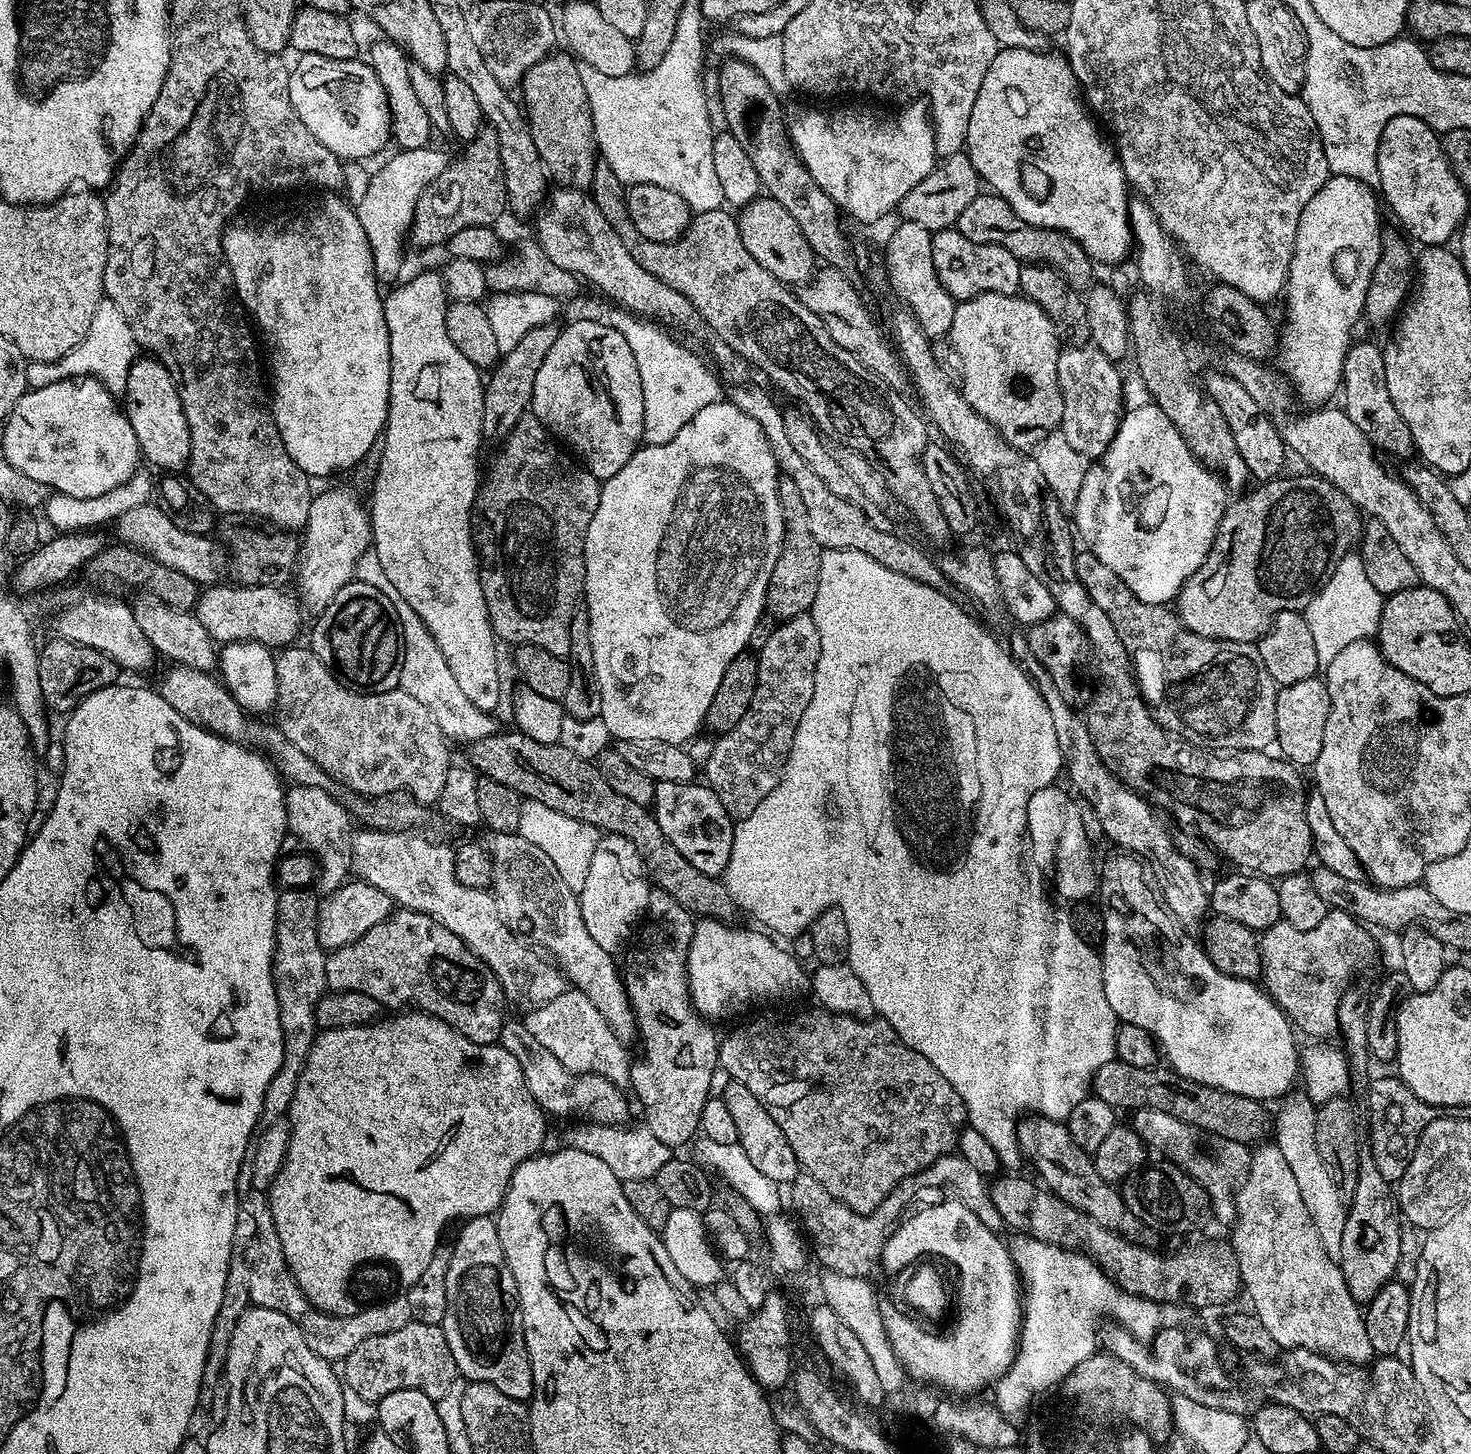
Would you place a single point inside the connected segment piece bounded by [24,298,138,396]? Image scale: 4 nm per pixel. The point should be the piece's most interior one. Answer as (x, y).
(109, 349)

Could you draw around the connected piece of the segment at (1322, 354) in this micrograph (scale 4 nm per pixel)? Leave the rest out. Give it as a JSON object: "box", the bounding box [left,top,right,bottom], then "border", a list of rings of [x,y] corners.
{"box":[1274,175,1384,406],"border":[[[1329,175],[1327,182],[1322,186],[1322,190],[1318,190],[1318,194],[1314,194],[1314,198],[1310,198],[1310,202],[1306,202],[1306,206],[1302,210],[1302,218],[1298,218],[1298,230],[1294,238],[1292,257],[1290,258],[1290,266],[1288,267],[1288,282],[1282,293],[1283,299],[1288,299],[1288,321],[1285,322],[1284,328],[1282,324],[1282,331],[1278,336],[1278,351],[1274,360],[1275,363],[1280,363],[1281,369],[1279,368],[1279,371],[1282,373],[1283,379],[1291,385],[1295,395],[1296,392],[1300,395],[1300,400],[1304,403],[1304,406],[1327,405],[1329,401],[1331,401],[1328,399],[1330,399],[1335,392],[1337,395],[1337,393],[1341,391],[1344,378],[1344,359],[1348,353],[1348,345],[1353,343],[1354,340],[1352,327],[1354,327],[1359,320],[1362,320],[1364,316],[1364,303],[1366,302],[1368,287],[1372,281],[1374,270],[1378,266],[1380,252],[1384,249],[1380,241],[1382,235],[1382,227],[1380,228],[1380,208],[1382,212],[1381,201],[1373,189],[1366,187],[1362,182],[1358,182],[1354,178]]]}

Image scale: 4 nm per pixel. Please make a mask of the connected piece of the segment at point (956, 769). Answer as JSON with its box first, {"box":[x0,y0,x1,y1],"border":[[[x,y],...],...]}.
{"box":[722,548,1118,1170],"border":[[[837,548],[821,551],[818,594],[810,613],[814,626],[818,626],[820,639],[814,694],[798,722],[778,786],[758,802],[754,814],[735,821],[734,846],[730,846],[730,862],[722,879],[737,909],[741,913],[749,912],[757,925],[777,937],[791,938],[806,932],[822,910],[842,910],[850,930],[847,964],[862,978],[862,986],[866,986],[866,994],[870,994],[870,1002],[874,1002],[876,1016],[894,1026],[898,1038],[902,1038],[910,1050],[918,1050],[918,1054],[958,1090],[958,1098],[962,1098],[968,1115],[967,1123],[994,1146],[1005,1169],[1016,1170],[1022,1164],[1020,1144],[1016,1141],[1016,1125],[1022,1114],[1067,1121],[1074,1106],[1090,1095],[1097,1070],[1117,1059],[1118,1021],[1114,1010],[1110,1010],[1110,1002],[1106,1002],[1101,953],[1097,949],[1095,952],[1076,933],[1071,918],[1059,908],[1059,903],[1048,901],[1045,881],[1032,863],[1026,843],[1026,802],[1030,802],[1030,794],[1053,787],[1057,783],[1056,775],[1061,775],[1064,766],[1050,710],[1046,710],[1046,702],[1036,685],[1013,660],[1011,651],[1001,641],[1000,645],[992,639],[983,628],[985,625],[963,612],[950,597],[948,592],[939,592],[922,582],[914,582],[914,578],[906,578],[906,574],[886,570],[886,566],[874,562],[870,554]]]}

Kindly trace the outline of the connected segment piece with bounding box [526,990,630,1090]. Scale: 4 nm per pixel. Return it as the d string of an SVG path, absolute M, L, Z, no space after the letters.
M565 990L558 994L558 998L554 998L554 1002L546 1002L546 1006L527 1013L526 1023L530 1034L534 1034L534 1038L542 1042L542 1046L550 1050L554 1058L558 1058L558 1062L566 1071L599 1076L621 1090L629 1087L629 1049L620 1043L614 1030L610 1030L606 1018L598 1014L594 1002L590 1002L586 994Z

